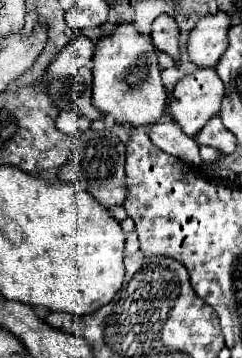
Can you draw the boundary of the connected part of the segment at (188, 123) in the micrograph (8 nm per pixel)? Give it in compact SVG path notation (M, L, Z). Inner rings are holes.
M197 69L175 85L169 115L181 131L193 137L211 117L219 113L223 99L223 83L215 69Z

